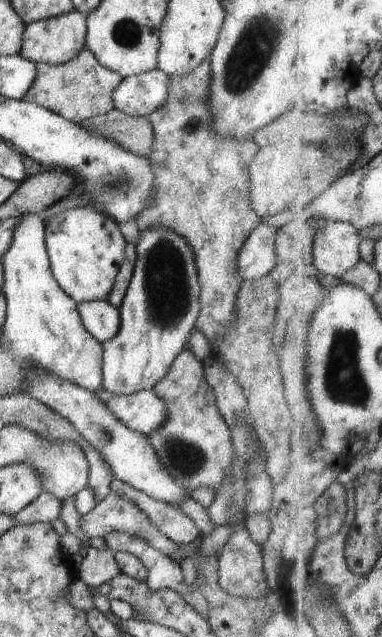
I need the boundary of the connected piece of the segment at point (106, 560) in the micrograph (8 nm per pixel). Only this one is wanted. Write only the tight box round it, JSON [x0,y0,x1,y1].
[77,547,122,587]

